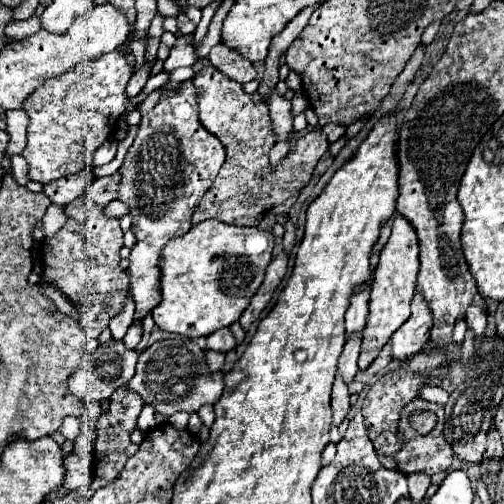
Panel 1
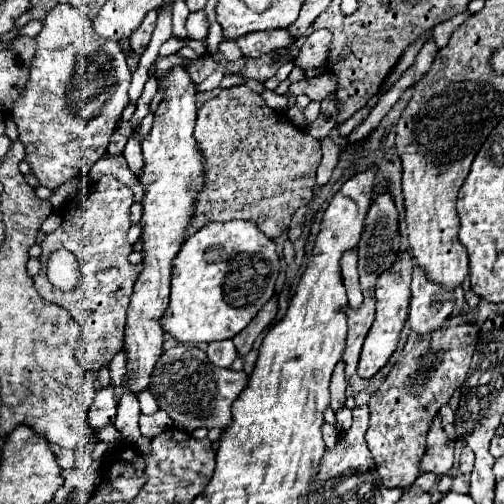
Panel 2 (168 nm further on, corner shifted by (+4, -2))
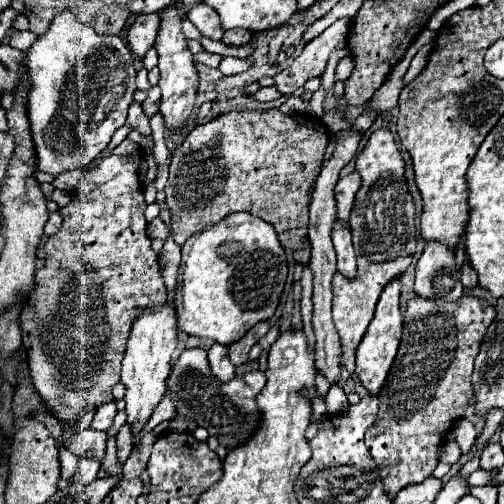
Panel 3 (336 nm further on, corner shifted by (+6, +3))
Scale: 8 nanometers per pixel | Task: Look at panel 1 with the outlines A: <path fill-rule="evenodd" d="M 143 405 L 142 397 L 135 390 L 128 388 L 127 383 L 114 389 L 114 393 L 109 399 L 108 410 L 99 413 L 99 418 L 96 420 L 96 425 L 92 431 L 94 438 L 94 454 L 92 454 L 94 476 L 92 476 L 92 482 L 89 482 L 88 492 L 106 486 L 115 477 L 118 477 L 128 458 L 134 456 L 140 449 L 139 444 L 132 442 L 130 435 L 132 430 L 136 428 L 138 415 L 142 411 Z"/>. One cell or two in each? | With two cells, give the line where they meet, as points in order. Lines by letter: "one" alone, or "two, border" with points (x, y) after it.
A: one

